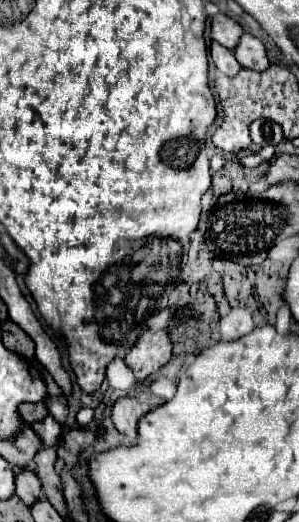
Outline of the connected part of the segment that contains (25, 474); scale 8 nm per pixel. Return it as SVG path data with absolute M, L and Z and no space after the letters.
M24 468L20 472L16 472L16 496L26 504L30 506L34 500L40 498L40 480L36 476L34 470L30 468Z

